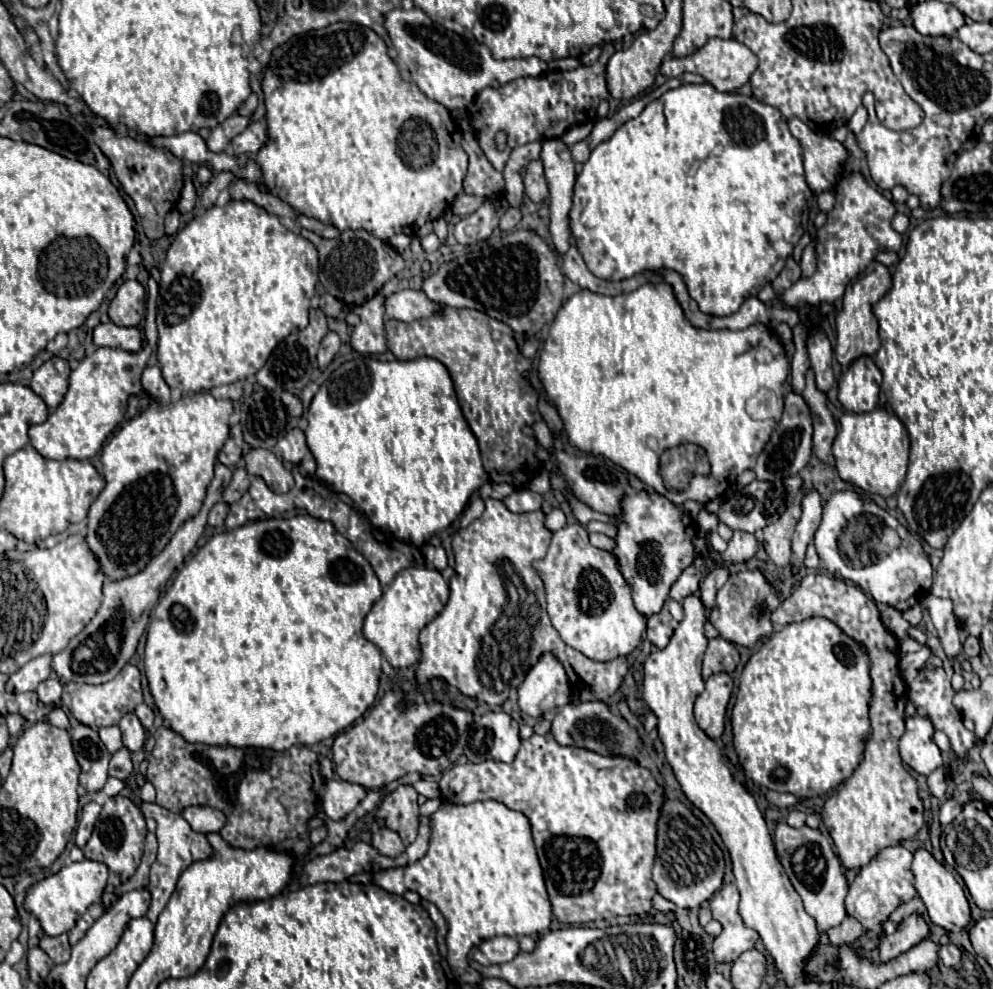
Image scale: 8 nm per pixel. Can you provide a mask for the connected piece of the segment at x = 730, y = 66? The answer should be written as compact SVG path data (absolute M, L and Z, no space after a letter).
M712 37L702 49L698 49L692 55L664 59L662 65L660 65L660 73L664 77L680 77L682 73L698 73L708 83L712 83L716 89L720 89L720 91L734 91L734 89L742 87L744 83L748 83L750 75L756 71L756 65L758 65L756 55L746 45L740 45L736 39L724 41L720 37Z

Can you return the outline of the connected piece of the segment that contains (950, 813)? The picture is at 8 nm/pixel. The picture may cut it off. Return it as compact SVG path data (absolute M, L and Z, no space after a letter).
M946 799L946 801L942 803L940 811L938 811L938 819L940 819L940 823L942 823L942 825L952 823L952 821L956 819L956 815L960 813L960 809L962 809L962 805L960 805L956 799Z

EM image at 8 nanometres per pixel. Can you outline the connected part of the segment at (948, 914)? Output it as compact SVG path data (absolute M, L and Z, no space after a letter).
M916 849L914 851L914 861L912 861L912 867L910 869L912 869L912 875L914 875L916 893L922 899L922 903L926 905L930 919L936 925L944 927L948 933L950 931L964 931L964 929L968 929L970 923L972 923L968 899L964 895L964 889L954 879L954 875L948 873L944 869L944 865L938 863L926 849Z

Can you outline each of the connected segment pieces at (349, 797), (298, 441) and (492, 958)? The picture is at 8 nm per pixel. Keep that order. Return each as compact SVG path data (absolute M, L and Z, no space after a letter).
M328 781L322 797L324 813L332 821L342 821L366 797L366 787L350 781Z
M292 429L284 439L276 443L276 451L284 461L299 464L309 453L304 433L300 429Z
M502 935L502 937L482 941L482 947L472 949L470 957L480 965L500 965L512 961L518 955L518 951L520 951L518 941L514 937Z

